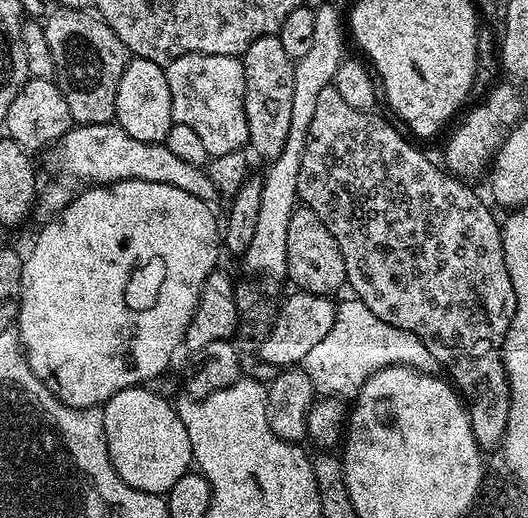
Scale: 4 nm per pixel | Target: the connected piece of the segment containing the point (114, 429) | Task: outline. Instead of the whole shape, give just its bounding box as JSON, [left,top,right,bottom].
[102,385,194,496]

